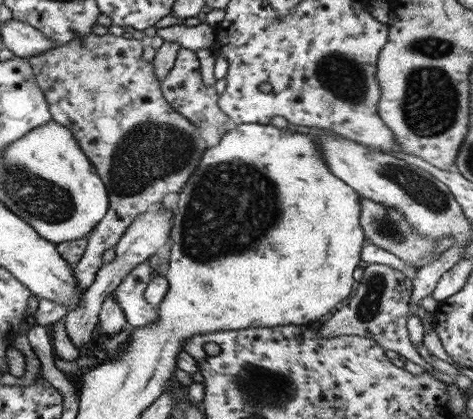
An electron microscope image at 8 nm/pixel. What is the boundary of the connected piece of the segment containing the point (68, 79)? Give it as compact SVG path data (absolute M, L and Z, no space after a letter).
M88 33L74 37L64 45L44 50L42 54L24 57L34 71L36 85L44 93L51 119L74 135L80 151L92 163L107 193L106 215L87 235L83 256L72 266L74 279L82 290L93 283L96 271L103 264L102 254L118 243L136 217L159 204L166 193L179 193L194 173L204 149L208 149L196 128L184 116L174 112L162 96L158 80L154 78L152 62L142 60L144 45L145 40L136 40L129 35Z

